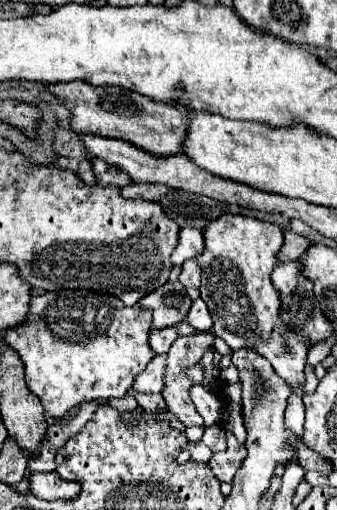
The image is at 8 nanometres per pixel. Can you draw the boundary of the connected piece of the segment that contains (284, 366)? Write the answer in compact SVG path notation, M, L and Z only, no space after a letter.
M224 214L218 220L212 220L206 230L204 230L204 238L206 238L206 248L204 254L200 254L200 258L196 258L200 262L200 268L204 268L202 274L202 286L200 286L200 298L206 302L212 318L214 318L214 326L212 332L222 338L232 350L238 348L252 348L256 350L260 356L264 356L274 370L292 386L294 394L288 402L288 410L286 410L286 426L294 432L302 436L304 430L304 404L302 404L302 382L304 382L304 364L306 364L306 356L310 350L310 344L306 342L304 334L296 334L292 332L284 322L278 322L278 312L280 312L280 294L278 290L272 286L270 282L270 274L272 270L278 266L278 252L280 246L284 242L282 238L282 230L276 224L270 222L260 222L256 218L250 216L242 216L242 214Z

